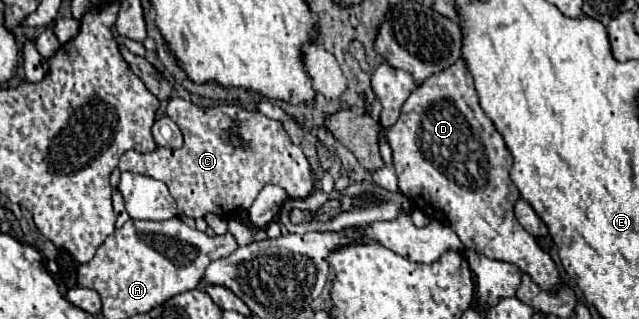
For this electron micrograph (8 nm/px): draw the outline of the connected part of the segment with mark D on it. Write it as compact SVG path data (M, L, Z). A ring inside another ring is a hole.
M459 59L451 67L435 73L425 83L421 83L405 101L399 121L391 129L381 131L381 135L387 137L387 143L393 149L393 165L399 181L399 191L407 195L417 209L421 209L427 217L449 225L467 249L473 249L489 259L517 265L523 273L529 273L539 287L549 291L561 283L553 259L535 243L535 239L519 225L513 215L513 205L521 197L519 189L509 177L513 155L509 153L493 121L479 107L473 75L469 73L465 59Z

